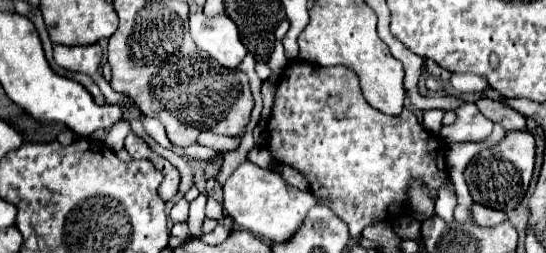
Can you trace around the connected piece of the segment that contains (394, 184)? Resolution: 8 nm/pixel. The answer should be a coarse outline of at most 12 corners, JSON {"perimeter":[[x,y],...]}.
{"perimeter":[[285,67],[267,121],[351,237],[451,183],[447,143],[357,75]]}

